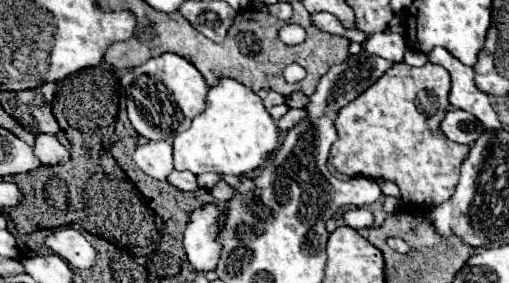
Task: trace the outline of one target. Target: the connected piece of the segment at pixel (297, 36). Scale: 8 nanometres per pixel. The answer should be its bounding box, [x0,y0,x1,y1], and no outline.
[279,25,306,45]

